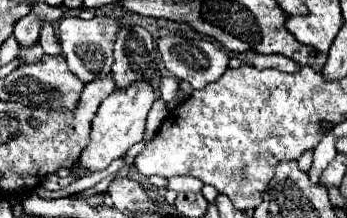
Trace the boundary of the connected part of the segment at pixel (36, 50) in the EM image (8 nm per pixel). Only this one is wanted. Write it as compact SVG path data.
M32 43L30 47L20 47L20 53L18 53L18 59L22 61L22 65L30 65L30 63L38 63L42 59L42 49L40 49L40 43Z

